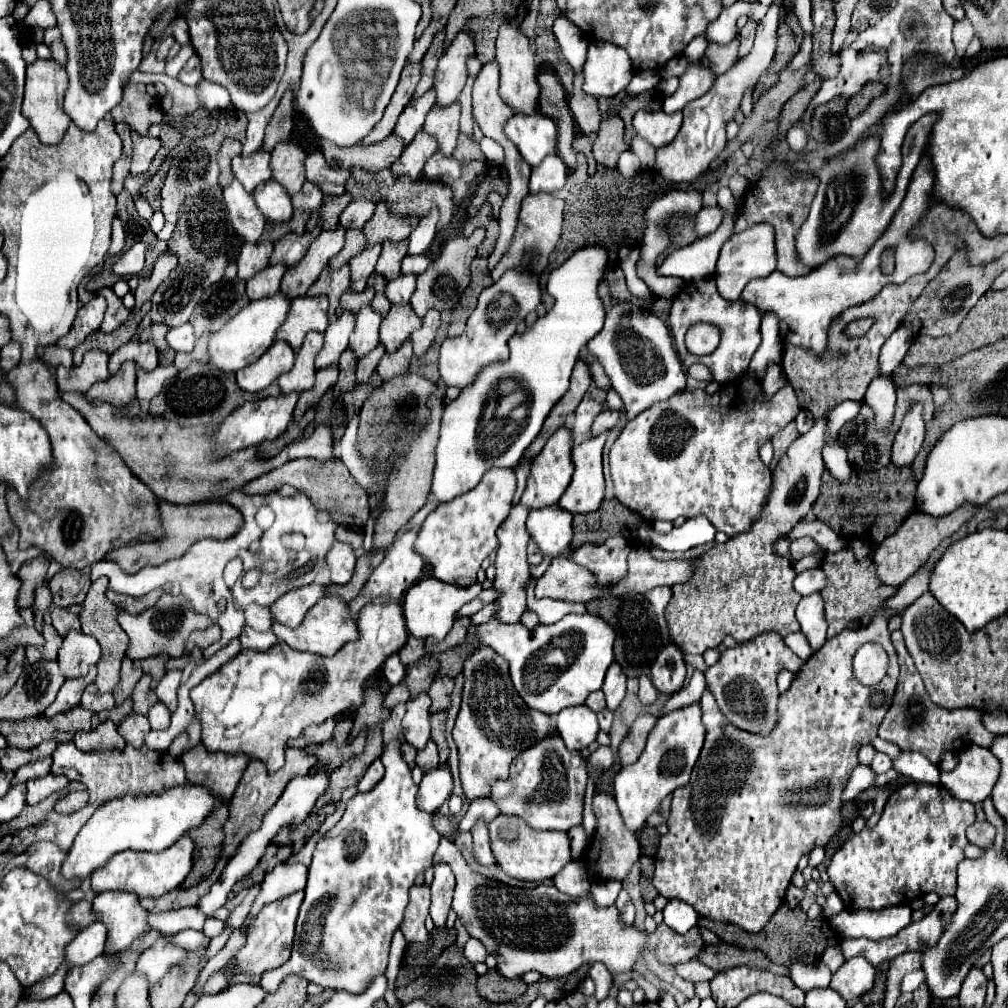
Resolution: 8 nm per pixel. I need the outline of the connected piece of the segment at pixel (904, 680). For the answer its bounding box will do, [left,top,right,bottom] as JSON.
[879,631,995,765]

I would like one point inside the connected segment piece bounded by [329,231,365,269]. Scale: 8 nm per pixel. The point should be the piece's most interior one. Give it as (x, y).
(354, 241)

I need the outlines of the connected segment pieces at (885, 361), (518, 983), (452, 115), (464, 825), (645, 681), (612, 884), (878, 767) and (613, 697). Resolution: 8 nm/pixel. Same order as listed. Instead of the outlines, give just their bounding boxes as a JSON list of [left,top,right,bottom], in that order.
[[881,323,913,375],[477,969,527,1003],[423,103,459,157],[459,799,499,831],[639,675,657,705],[591,879,622,907],[871,753,893,773],[603,663,627,711]]

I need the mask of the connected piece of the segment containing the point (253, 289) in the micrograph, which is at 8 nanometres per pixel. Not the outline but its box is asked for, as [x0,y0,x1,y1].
[247,263,285,301]

